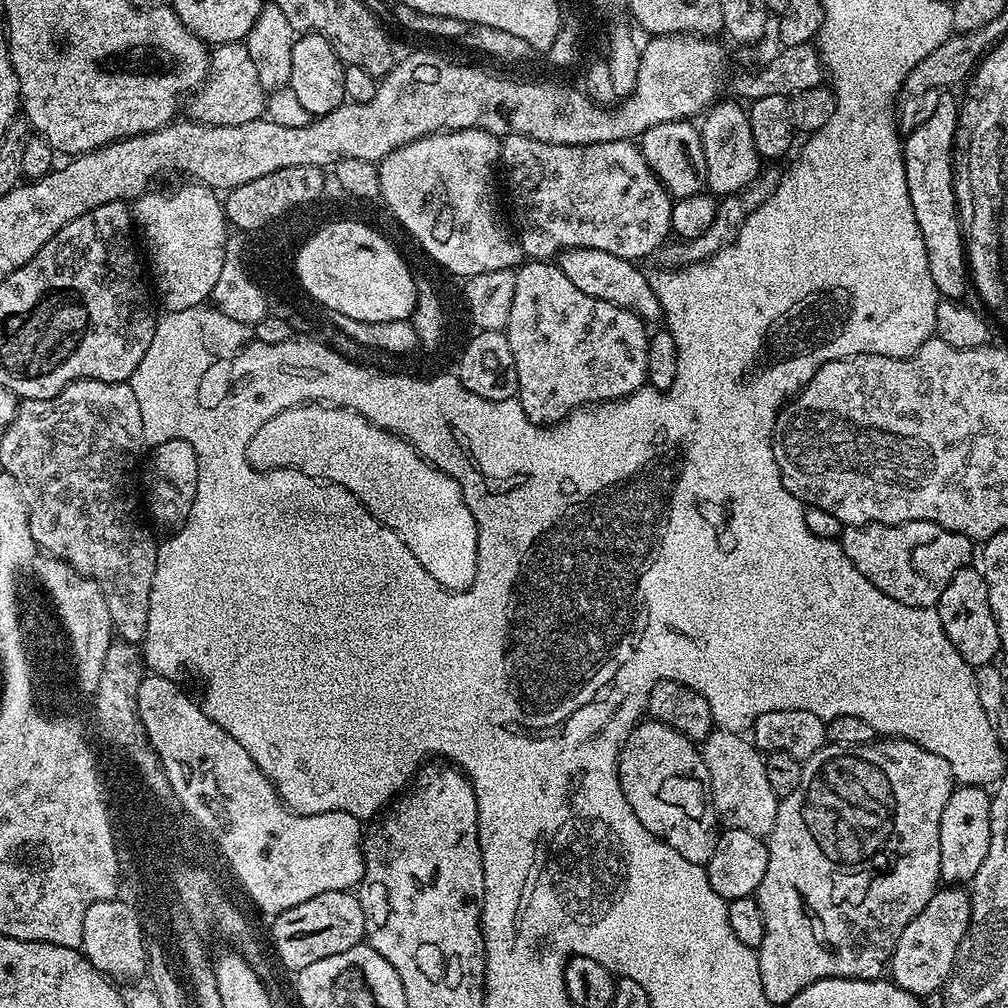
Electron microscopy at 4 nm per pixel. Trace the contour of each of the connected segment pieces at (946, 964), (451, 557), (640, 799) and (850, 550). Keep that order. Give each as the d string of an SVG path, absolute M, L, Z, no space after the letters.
M944 886L937 890L930 902L926 902L922 914L915 916L898 938L890 961L892 983L917 998L935 997L952 972L956 951L968 929L971 913L972 898L967 887Z
M319 402L299 404L297 408L284 408L274 418L270 418L250 438L248 453L252 463L268 467L282 464L285 468L304 472L314 480L323 480L340 484L380 524L402 538L422 562L422 570L430 574L444 588L452 592L464 592L472 587L476 577L476 559L478 558L478 534L474 514L466 506L462 490L454 478L450 478L440 468L435 468L417 452L414 445L408 443L402 436L395 436L384 428L379 428L362 418L358 413L348 408L338 408Z
M651 718L637 724L620 747L620 785L626 802L630 802L630 810L638 814L638 822L642 822L642 826L646 826L650 834L654 834L662 842L666 842L670 850L678 850L682 858L690 858L695 864L704 864L710 854L714 854L718 835L718 817L712 807L710 774L701 754L701 749L693 741L678 734L678 730Z
M921 520L901 524L853 524L841 531L838 543L862 578L886 594L886 598L915 608L935 608L942 598L942 590L950 586L950 578L974 560L974 542L970 538Z

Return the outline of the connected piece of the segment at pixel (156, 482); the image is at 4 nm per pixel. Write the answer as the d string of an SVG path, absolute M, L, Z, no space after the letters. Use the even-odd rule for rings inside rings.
M185 440L155 445L142 468L142 496L148 499L149 514L167 530L178 529L188 521L194 494L198 494L198 454L194 454L194 446Z

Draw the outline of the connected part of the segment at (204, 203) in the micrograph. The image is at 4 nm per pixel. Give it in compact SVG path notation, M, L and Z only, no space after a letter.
M184 182L184 185L172 193L157 190L149 190L135 201L134 224L139 231L140 228L144 231L145 240L142 240L142 244L150 261L150 276L154 281L159 303L164 303L168 312L199 308L211 297L214 282L218 282L218 274L222 274L224 251L230 239L230 225L224 215L224 205L221 197L204 184Z

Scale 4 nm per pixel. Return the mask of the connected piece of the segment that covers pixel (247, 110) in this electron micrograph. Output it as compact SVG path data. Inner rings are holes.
M247 43L217 44L211 49L208 75L204 77L204 83L191 93L186 112L191 119L214 126L238 126L265 115L266 93L258 82L258 70L254 70Z

